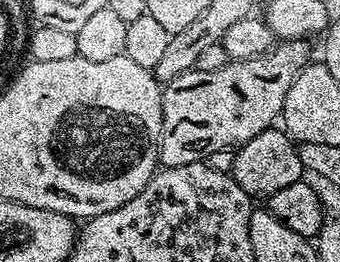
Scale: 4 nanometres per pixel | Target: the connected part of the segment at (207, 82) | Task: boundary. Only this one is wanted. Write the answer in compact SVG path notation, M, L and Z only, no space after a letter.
M284 39L273 44L263 56L251 60L229 60L228 64L218 67L213 73L198 68L189 69L167 82L163 86L159 164L164 167L182 167L186 163L204 161L210 153L239 147L269 128L275 122L272 120L275 117L277 120L284 112L286 91L290 91L290 83L294 83L300 70L309 64L308 44L304 39Z

